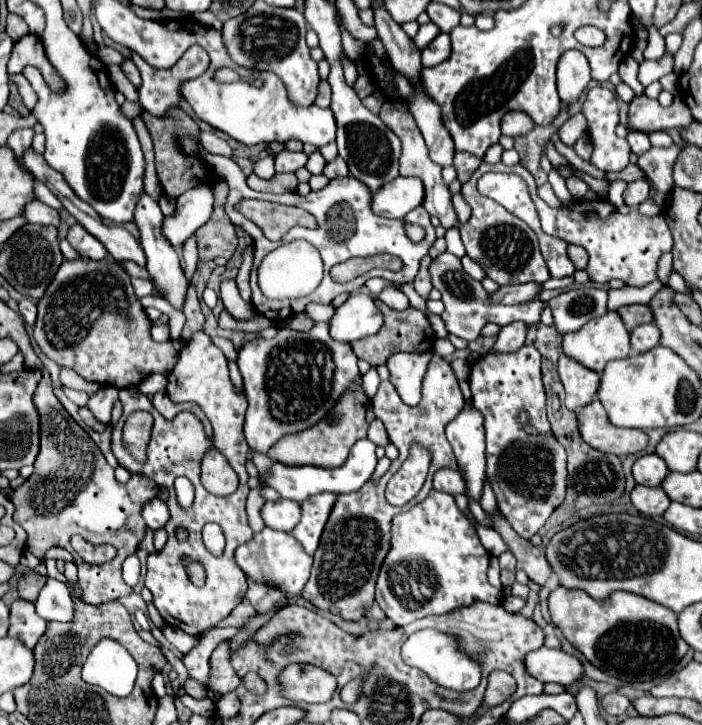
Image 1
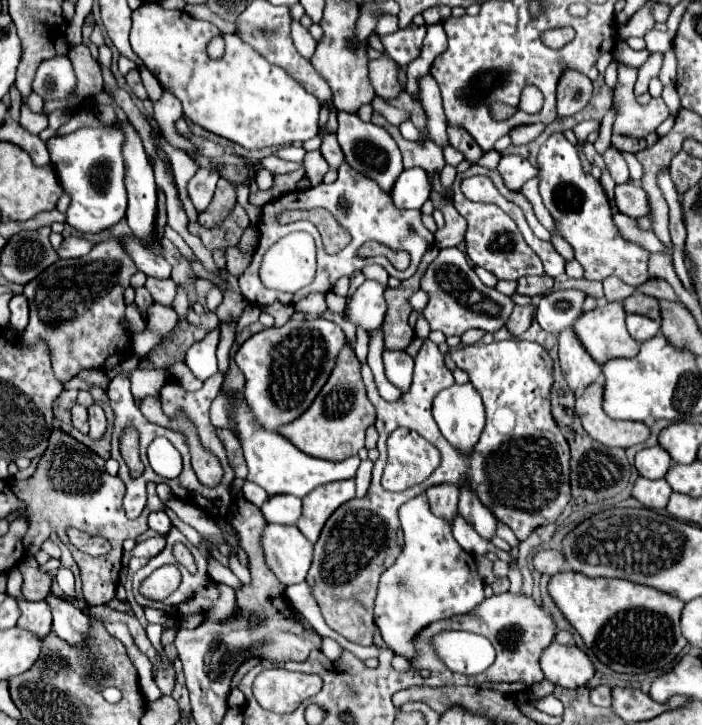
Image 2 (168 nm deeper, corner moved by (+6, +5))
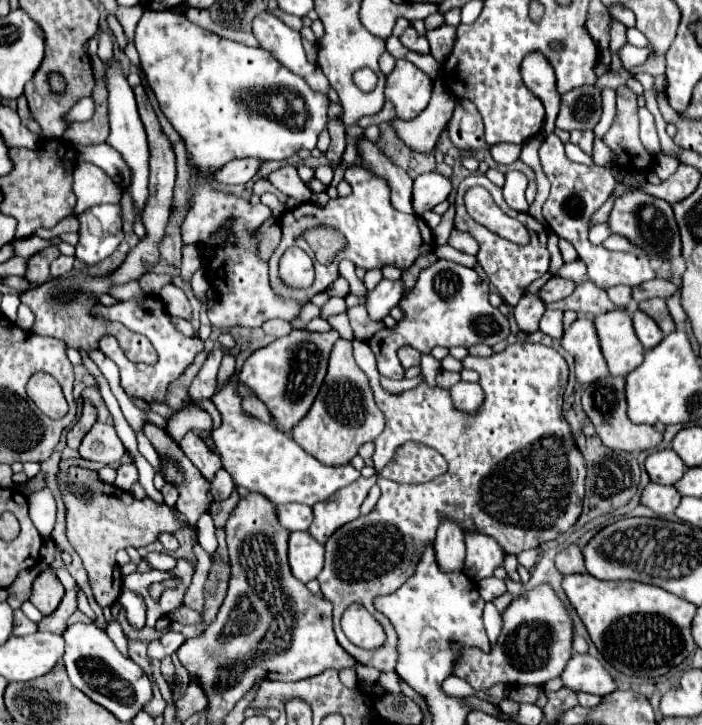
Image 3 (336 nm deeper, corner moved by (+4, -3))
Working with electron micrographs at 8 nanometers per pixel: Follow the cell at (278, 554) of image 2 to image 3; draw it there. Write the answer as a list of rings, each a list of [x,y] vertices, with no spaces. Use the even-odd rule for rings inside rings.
[[[292,532],[288,560],[292,574],[300,582],[310,582],[324,566],[324,544],[316,542],[308,532]]]

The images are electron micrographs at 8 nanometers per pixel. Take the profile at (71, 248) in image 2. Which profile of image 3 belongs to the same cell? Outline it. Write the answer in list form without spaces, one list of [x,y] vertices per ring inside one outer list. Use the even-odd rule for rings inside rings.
[[[60,256],[60,258],[56,258],[56,260],[52,262],[52,266],[50,266],[50,276],[52,276],[52,278],[60,278],[60,276],[68,274],[68,272],[72,270],[72,266],[74,266],[74,258],[72,258],[72,256]]]

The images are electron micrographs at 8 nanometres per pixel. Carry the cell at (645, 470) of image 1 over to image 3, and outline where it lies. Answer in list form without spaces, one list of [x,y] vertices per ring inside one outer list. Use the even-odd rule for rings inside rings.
[[[660,450],[646,458],[646,472],[650,474],[652,482],[676,484],[684,476],[686,466],[674,450]]]

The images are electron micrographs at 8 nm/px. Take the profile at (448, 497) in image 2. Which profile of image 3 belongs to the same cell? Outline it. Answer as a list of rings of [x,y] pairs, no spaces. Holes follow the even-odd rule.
[[[440,524],[436,540],[434,540],[434,556],[438,562],[438,568],[442,572],[460,572],[464,566],[464,556],[466,556],[466,544],[464,544],[464,534],[456,524]]]

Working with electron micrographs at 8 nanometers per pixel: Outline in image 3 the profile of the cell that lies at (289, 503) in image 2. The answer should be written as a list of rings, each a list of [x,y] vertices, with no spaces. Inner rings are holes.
[[[284,504],[278,506],[278,516],[280,524],[294,532],[294,530],[308,530],[312,524],[312,508],[306,504]]]

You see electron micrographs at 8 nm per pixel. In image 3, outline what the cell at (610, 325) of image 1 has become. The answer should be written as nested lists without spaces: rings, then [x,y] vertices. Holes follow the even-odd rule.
[[[616,308],[594,318],[600,346],[612,376],[630,374],[644,358],[644,348],[634,332],[628,310]]]

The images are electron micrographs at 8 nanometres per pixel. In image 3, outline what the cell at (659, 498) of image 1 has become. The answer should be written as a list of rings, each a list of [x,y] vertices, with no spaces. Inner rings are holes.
[[[650,482],[642,492],[642,504],[660,516],[670,516],[680,504],[680,492],[674,486]]]

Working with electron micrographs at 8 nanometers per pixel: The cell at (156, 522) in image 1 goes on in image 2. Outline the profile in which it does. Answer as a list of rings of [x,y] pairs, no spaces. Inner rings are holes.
[[[150,512],[150,516],[148,516],[148,526],[150,526],[154,532],[162,534],[162,536],[168,534],[170,524],[172,524],[172,522],[170,522],[170,518],[166,516],[166,512]]]

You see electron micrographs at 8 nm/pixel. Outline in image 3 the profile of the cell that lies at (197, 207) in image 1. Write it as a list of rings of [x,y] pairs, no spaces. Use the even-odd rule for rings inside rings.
[[[260,158],[232,160],[216,174],[216,182],[220,182],[220,184],[230,184],[230,182],[246,184],[248,180],[254,178],[254,174],[260,170],[262,164],[264,164],[264,160],[260,160]]]

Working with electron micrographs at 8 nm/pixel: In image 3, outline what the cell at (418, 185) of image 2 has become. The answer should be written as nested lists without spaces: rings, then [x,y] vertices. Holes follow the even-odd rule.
[[[428,172],[422,174],[414,180],[414,210],[420,216],[426,210],[432,210],[436,204],[444,202],[452,192],[452,182],[450,178],[438,174],[438,172]]]

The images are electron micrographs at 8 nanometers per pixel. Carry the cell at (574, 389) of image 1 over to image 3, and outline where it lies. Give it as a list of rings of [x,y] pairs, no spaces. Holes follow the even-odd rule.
[[[578,316],[570,328],[564,330],[560,340],[562,348],[570,352],[576,360],[576,380],[580,384],[592,384],[604,374],[608,374],[606,360],[600,350],[600,340],[594,328],[592,316]]]

